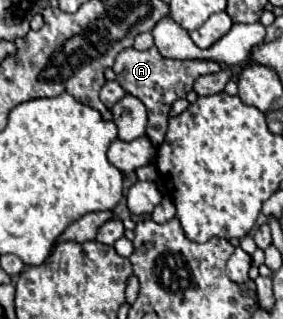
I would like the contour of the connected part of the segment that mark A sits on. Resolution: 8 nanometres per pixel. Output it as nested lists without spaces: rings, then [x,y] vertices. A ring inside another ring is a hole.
[[[128,47],[128,49],[118,53],[112,69],[116,73],[116,81],[120,83],[120,87],[126,93],[138,97],[146,105],[146,109],[148,109],[148,131],[146,131],[146,135],[154,143],[154,147],[158,147],[164,141],[164,135],[166,135],[168,113],[172,109],[172,103],[176,99],[184,99],[192,91],[192,85],[194,85],[196,77],[216,73],[220,69],[220,65],[214,63],[214,61],[164,59],[158,53],[156,47],[146,49],[146,51],[136,51],[134,47]]]

